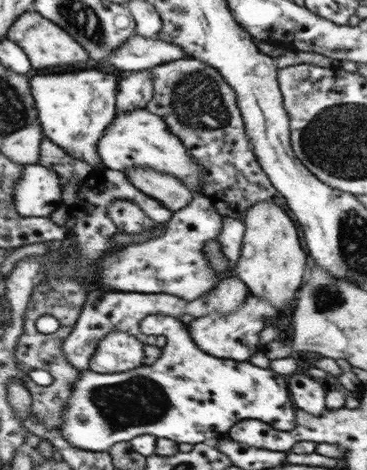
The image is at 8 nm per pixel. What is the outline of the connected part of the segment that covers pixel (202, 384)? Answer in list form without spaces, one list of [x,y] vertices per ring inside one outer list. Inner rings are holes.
[[[147,315],[141,320],[140,330],[147,334],[163,335],[166,344],[159,360],[153,366],[135,367],[131,371],[113,374],[83,370],[79,381],[71,388],[71,398],[63,408],[63,424],[59,430],[69,445],[87,451],[107,452],[115,443],[129,442],[139,435],[153,435],[177,444],[213,442],[241,420],[259,420],[277,431],[293,431],[297,427],[296,407],[290,398],[287,377],[271,369],[255,367],[251,363],[221,359],[199,349],[191,337],[188,325],[179,318],[164,315]]]

